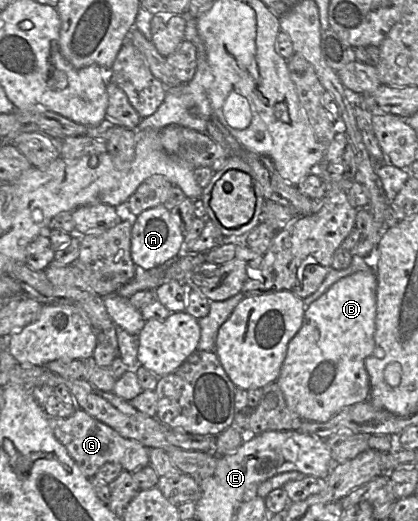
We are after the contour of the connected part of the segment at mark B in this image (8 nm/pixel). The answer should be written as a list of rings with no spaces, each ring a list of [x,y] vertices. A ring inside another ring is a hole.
[[[374,270],[358,271],[335,282],[304,311],[303,323],[290,340],[276,380],[288,408],[303,421],[327,422],[343,409],[369,401],[370,382],[365,359],[375,350],[377,276]]]

